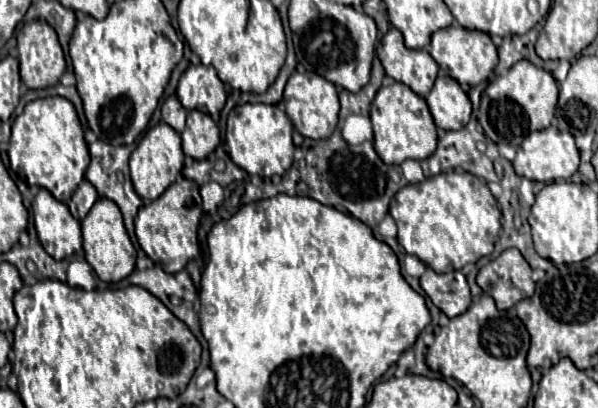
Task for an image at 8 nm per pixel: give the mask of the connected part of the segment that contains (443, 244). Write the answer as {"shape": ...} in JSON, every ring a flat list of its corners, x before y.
{"shape":[[443,172,437,176,429,176,423,182,403,186,389,204,389,214,397,224,397,240,405,248,407,254,417,256,425,266,433,268,435,272,451,272,461,270,469,262,477,262,483,256,493,252,493,234,501,230,501,212,497,208,497,200,489,192,487,184,469,174,469,172]]}

